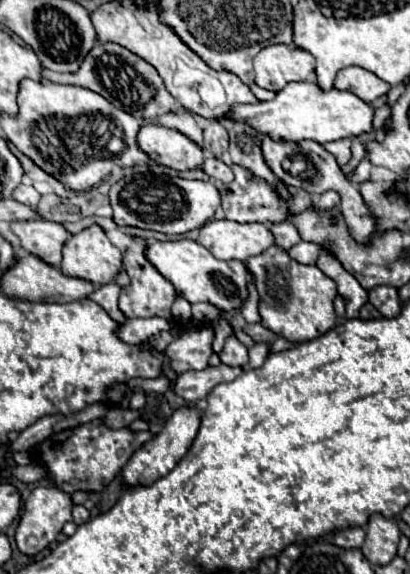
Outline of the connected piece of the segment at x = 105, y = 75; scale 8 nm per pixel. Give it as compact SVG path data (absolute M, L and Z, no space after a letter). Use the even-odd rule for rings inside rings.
M99 43L95 49L85 57L79 73L63 75L48 69L42 70L42 76L49 81L69 83L69 85L83 85L99 95L103 95L107 101L111 101L115 107L131 113L137 119L155 117L159 113L167 113L171 109L177 109L177 101L173 95L165 89L163 79L159 77L157 69L149 65L145 59L137 57L129 49L117 45L117 43Z

